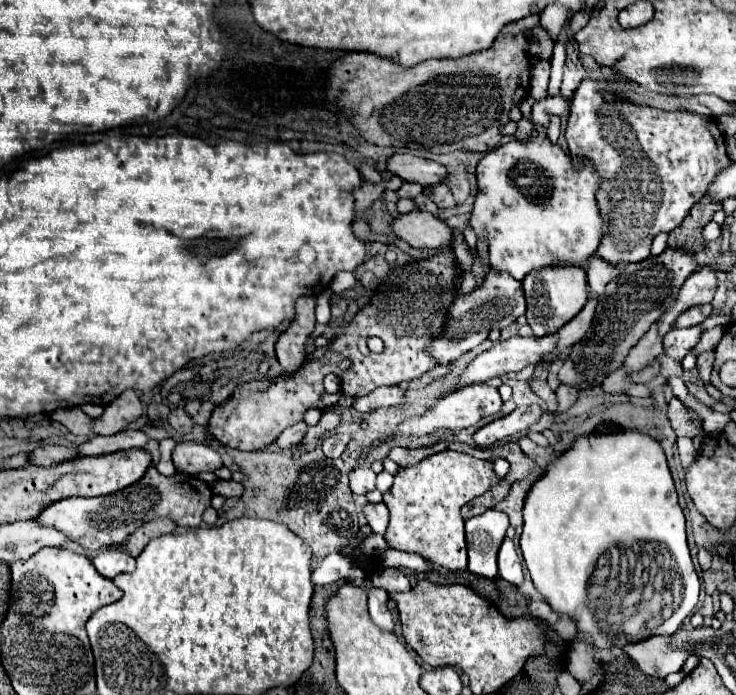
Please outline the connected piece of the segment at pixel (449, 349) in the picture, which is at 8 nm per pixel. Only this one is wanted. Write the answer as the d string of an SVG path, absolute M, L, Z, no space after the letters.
M489 267L481 287L477 287L473 293L469 293L465 297L457 295L455 303L449 309L445 331L443 331L443 335L439 335L439 339L435 339L431 343L429 351L437 359L437 363L455 361L463 353L467 353L473 347L477 347L479 343L483 343L491 329L505 329L523 313L525 313L523 285L519 281L511 279L511 275L507 271L495 271L493 267Z

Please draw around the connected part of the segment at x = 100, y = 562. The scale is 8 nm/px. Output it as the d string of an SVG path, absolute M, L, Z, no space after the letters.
M105 549L105 551L95 555L93 565L103 577L113 579L119 573L131 573L135 569L135 559L131 555L127 555L127 553L123 553L123 551Z

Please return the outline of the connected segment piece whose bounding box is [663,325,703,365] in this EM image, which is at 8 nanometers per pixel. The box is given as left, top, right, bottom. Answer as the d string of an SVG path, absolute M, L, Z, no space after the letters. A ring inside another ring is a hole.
M695 325L691 329L671 329L663 339L665 355L669 355L671 359L675 359L681 365L683 357L699 343L701 333L703 333L701 325Z

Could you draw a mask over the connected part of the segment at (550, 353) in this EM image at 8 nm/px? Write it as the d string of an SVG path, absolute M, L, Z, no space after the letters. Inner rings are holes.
M545 335L545 337L511 337L503 343L495 343L495 347L491 347L489 351L481 353L465 371L465 375L461 377L461 385L459 387L467 387L473 383L485 383L487 379L499 377L499 375L507 375L507 373L515 373L521 371L529 365L537 365L541 361L551 361L555 357L555 349L557 349L557 341L559 335Z

